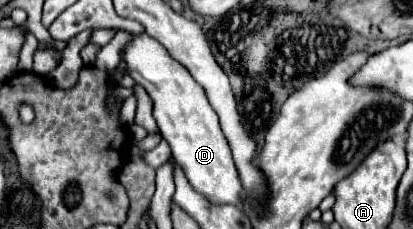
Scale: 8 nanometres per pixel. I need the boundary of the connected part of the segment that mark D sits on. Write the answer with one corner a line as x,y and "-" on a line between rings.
147,33
133,35
131,41
121,49
125,71
129,77
141,85
153,99
153,117
159,125
163,139
169,143
173,157
183,167
189,183
195,191
203,193
213,203
241,203
243,187
229,151
229,141
225,139
217,113
207,101
203,87
191,79
189,71
181,67
159,43

